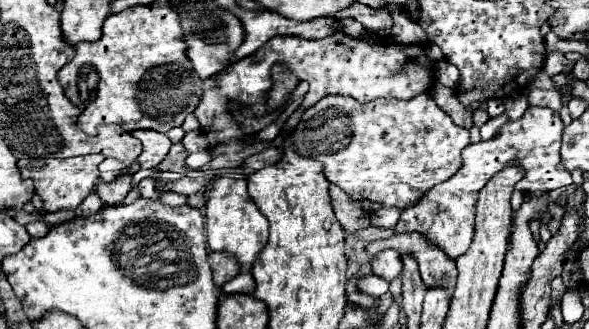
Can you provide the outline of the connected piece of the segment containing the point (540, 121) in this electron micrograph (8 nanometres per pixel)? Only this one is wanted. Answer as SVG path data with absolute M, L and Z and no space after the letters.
M529 106L519 120L503 124L499 138L469 144L463 150L463 168L449 180L435 184L415 206L403 210L395 226L395 234L417 232L425 236L429 244L439 246L451 260L459 258L461 254L467 252L473 240L477 194L487 184L487 180L495 172L499 172L499 168L503 168L503 164L509 164L511 160L519 160L519 164L523 164L525 176L515 186L517 190L523 192L535 192L535 190L551 192L557 188L567 188L573 182L571 172L563 168L559 156L561 134L563 134L563 122L559 118L559 112L551 108Z

